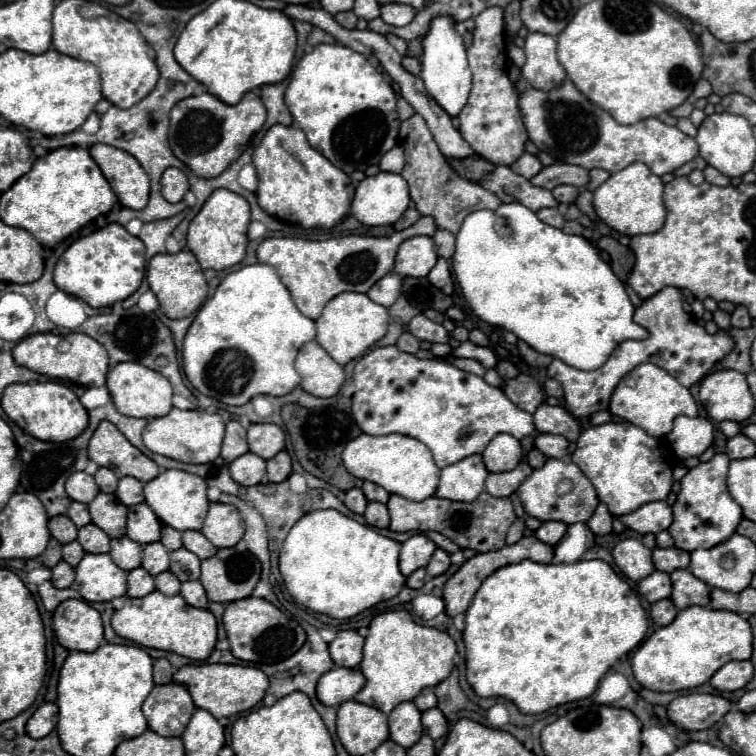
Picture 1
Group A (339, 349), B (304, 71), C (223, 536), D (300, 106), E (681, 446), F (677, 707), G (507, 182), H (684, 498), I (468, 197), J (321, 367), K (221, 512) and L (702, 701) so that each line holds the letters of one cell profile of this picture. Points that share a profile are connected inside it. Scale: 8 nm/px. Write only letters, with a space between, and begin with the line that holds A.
A
B D
C K
E
F L
G
H
I
J

